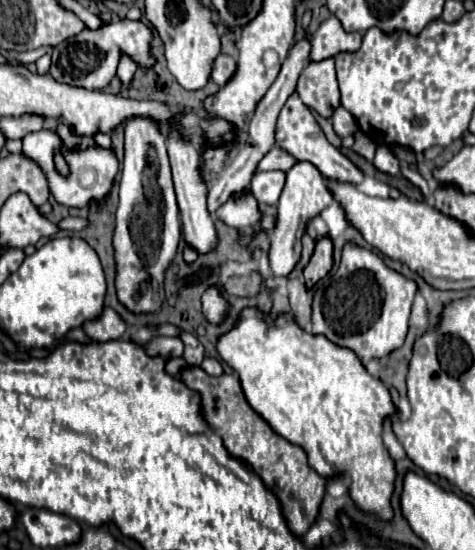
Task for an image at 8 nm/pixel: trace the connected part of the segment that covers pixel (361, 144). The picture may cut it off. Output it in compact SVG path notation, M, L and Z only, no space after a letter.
M356 131L354 133L354 151L362 157L366 157L368 161L374 159L374 151L376 151L376 145L370 143L370 139L362 133L362 131Z

